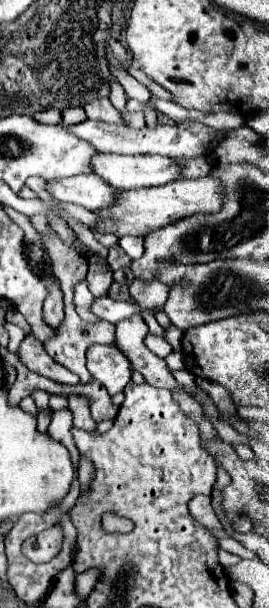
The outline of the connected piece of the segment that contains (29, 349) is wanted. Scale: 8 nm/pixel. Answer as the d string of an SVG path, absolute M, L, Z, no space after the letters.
M32 334L24 338L18 356L20 356L20 362L28 370L32 370L32 372L36 372L36 374L40 374L44 378L50 378L54 382L60 382L60 384L66 385L77 385L80 382L76 374L70 372L68 368L64 368L62 364L54 362L48 356L48 352L44 350L42 342L36 340Z

